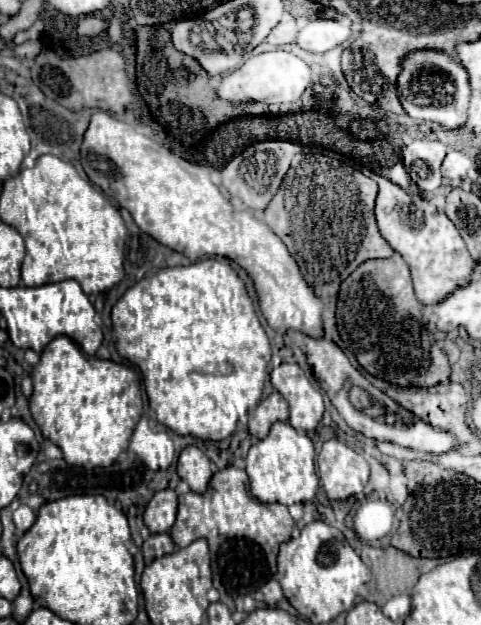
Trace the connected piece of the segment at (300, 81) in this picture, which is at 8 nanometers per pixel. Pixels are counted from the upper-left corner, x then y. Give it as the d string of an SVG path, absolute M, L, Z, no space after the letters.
M292 44L292 51L280 49L260 53L256 57L250 57L240 69L224 75L216 87L216 93L222 101L228 101L228 103L262 101L268 105L278 104L278 112L280 113L280 103L298 101L300 95L304 93L304 89L314 85L312 67L308 65L312 55L317 54L307 53L294 44Z

